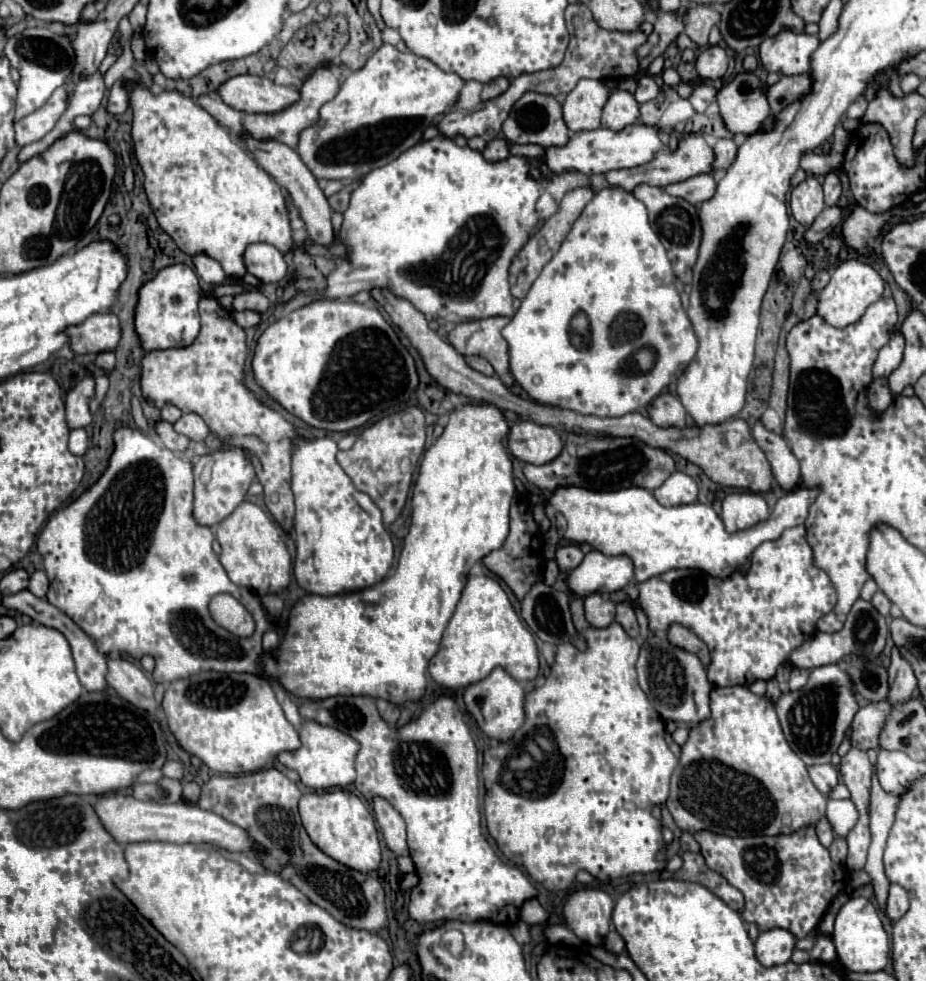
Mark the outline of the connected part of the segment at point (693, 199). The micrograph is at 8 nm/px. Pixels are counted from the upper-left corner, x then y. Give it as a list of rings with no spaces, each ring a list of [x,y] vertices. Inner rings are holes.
[[[701,173],[701,175],[695,175],[683,183],[673,183],[673,185],[667,185],[665,191],[669,195],[675,195],[675,197],[681,197],[685,201],[689,201],[691,205],[699,205],[707,199],[711,199],[715,195],[715,177],[713,175],[707,175],[707,173]]]

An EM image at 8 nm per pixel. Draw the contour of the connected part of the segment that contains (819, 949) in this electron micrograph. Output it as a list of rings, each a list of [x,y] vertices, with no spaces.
[[[819,935],[815,947],[811,949],[811,963],[829,963],[835,959],[835,945],[829,937]]]

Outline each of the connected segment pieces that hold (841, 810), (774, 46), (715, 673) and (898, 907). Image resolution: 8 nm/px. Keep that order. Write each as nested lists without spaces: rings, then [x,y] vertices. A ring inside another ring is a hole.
[[[843,799],[843,801],[827,801],[827,813],[825,817],[829,819],[833,831],[841,837],[847,837],[847,833],[853,829],[859,813],[853,805],[851,799]]]
[[[789,29],[765,39],[759,47],[759,59],[769,73],[803,75],[811,69],[811,55],[819,47],[819,39]]]
[[[803,525],[783,531],[775,541],[761,543],[745,573],[733,571],[729,577],[721,579],[699,569],[671,569],[639,583],[639,605],[649,617],[651,631],[667,631],[671,623],[681,623],[709,647],[711,663],[707,667],[707,679],[713,687],[749,687],[759,679],[773,679],[779,665],[789,661],[795,647],[817,631],[817,621],[835,607],[835,601],[835,587],[829,575],[815,565]]]
[[[891,885],[889,889],[889,899],[887,899],[887,915],[893,921],[899,921],[909,909],[909,897],[907,891],[899,885]]]

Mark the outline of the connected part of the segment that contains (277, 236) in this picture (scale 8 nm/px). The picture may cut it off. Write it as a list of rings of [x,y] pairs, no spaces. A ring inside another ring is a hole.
[[[127,81],[125,91],[129,93],[129,105],[133,109],[133,147],[137,161],[145,175],[147,201],[159,221],[159,225],[173,237],[177,247],[187,255],[205,253],[221,263],[229,277],[243,277],[243,251],[247,245],[265,241],[287,253],[293,247],[291,227],[287,219],[287,207],[281,187],[271,179],[257,161],[231,139],[231,133],[221,127],[197,101],[179,91],[153,93],[143,83]]]

